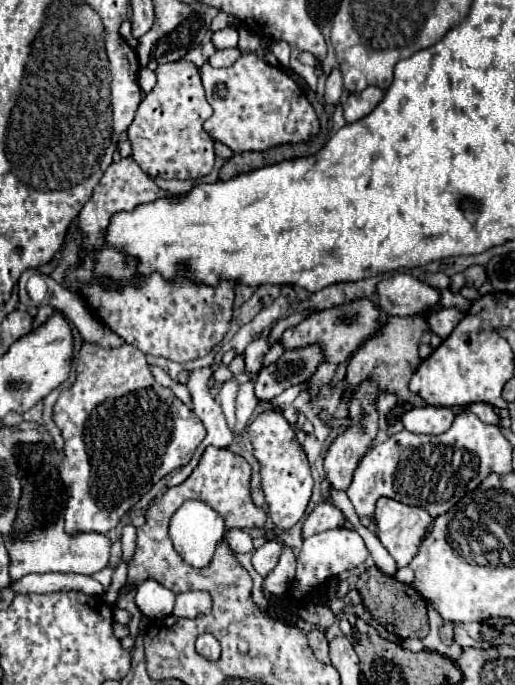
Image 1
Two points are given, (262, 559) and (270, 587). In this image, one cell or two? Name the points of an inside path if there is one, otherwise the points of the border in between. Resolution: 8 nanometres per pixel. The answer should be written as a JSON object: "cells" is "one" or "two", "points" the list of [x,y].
{"cells":"two","points":[[263,578],[278,564],[282,543]]}

